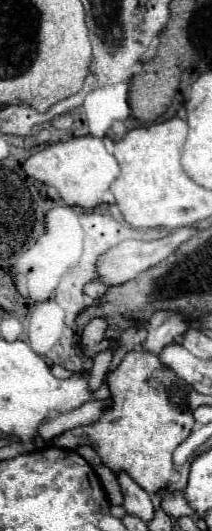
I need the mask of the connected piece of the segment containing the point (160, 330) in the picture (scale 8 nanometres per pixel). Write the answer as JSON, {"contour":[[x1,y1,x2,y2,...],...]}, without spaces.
{"contour":[[158,311,150,317,150,321,146,323,146,329,150,331,150,335,142,343,142,347,150,353,160,353,160,349,166,343,170,343,172,339,182,335,184,329,188,329,188,323,184,321,184,317,180,317,180,313]]}

